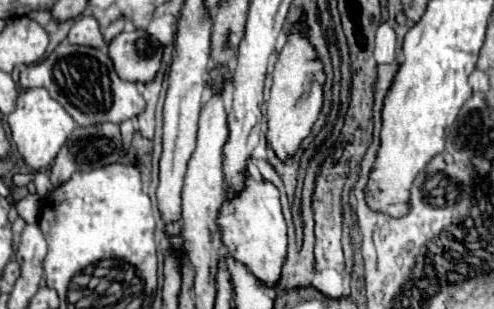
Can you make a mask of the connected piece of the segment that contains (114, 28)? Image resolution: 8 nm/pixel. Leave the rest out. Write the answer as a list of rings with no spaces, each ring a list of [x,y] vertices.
[[[119,16],[115,22],[111,22],[111,24],[107,26],[107,30],[105,30],[105,34],[103,34],[105,40],[111,42],[111,40],[113,40],[113,38],[123,30],[123,28],[125,28],[125,16]]]

